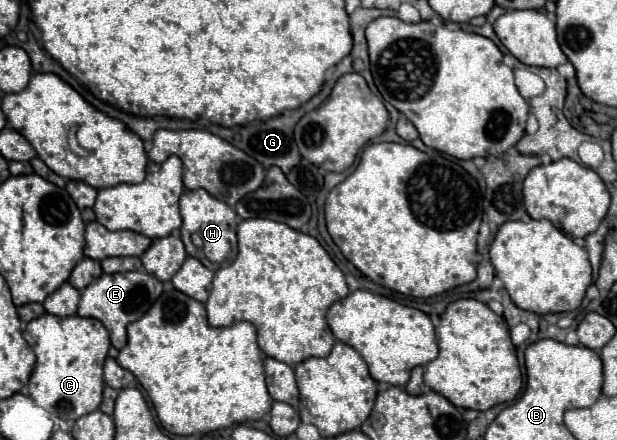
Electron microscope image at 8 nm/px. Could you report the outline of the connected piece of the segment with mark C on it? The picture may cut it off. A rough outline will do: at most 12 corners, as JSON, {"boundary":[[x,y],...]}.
{"boundary":[[43,314],[23,338],[29,396],[71,422],[95,412],[111,346],[99,320]]}

